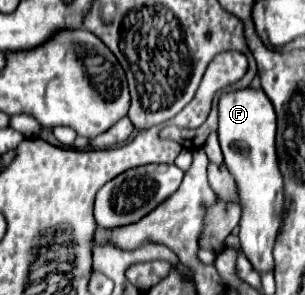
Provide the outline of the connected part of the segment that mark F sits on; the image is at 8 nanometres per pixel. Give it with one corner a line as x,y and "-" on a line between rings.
244,88
224,92
218,100
218,140
222,146
224,162
234,174
240,200
240,244
242,252
258,274
274,272
272,246
282,220
282,176
276,158
276,114
270,98
264,90

